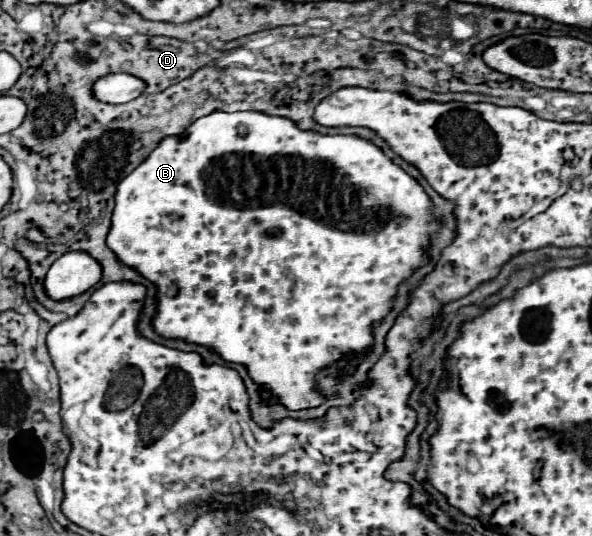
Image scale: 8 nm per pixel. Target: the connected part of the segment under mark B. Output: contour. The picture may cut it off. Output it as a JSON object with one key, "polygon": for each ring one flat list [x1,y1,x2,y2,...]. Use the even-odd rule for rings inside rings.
{"polygon":[[211,112,211,114,195,120,183,134,163,138,157,144,157,148,127,178,123,178,119,182,117,192,115,192,115,210,113,210,113,216,111,216,111,228,109,228,109,234,107,234,107,248,117,256,117,260,121,264,125,264,129,268,135,268,143,278,147,278,149,282,153,282,157,286,157,296,155,296,157,302,155,302,153,328,155,328,155,332,159,336,169,338,169,340,193,342,193,344,209,348,213,354,221,356,229,364,243,364,247,368,249,378,259,386,259,396,261,396,263,402,277,402,277,404,283,404,287,410,301,410,301,408,321,406,327,400,325,394,317,390,317,380,315,380,321,374,323,368,335,366,339,360,347,358,347,364,337,372,337,380,341,380,343,376,351,376,357,370,357,366,367,358,367,354,373,352,373,342,375,342,373,324,375,324,375,320,385,320,387,314,393,310,393,302,395,302,399,284,405,282,417,268,423,268,423,266,429,264,431,236,437,234,443,228,443,222,435,216,435,212,437,212,437,208,435,208,433,200,429,198,429,194,423,190,423,186,413,176,409,176,401,166,393,164,393,160,387,158,381,148,377,148,373,142,369,142,365,138,359,138,359,136,353,136,353,134,349,134,349,136,343,136,343,134,329,136,329,134,319,134,319,132,311,132,311,130,301,130,301,128,297,128,297,124,291,124,291,120,287,120,283,116,269,116,269,114,263,114,263,112],[393,256,399,256,399,270,397,270,397,264,393,266]]}

